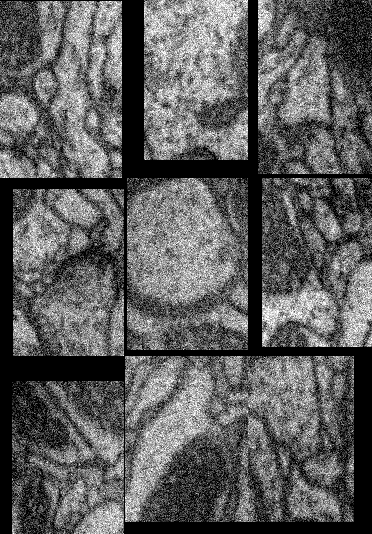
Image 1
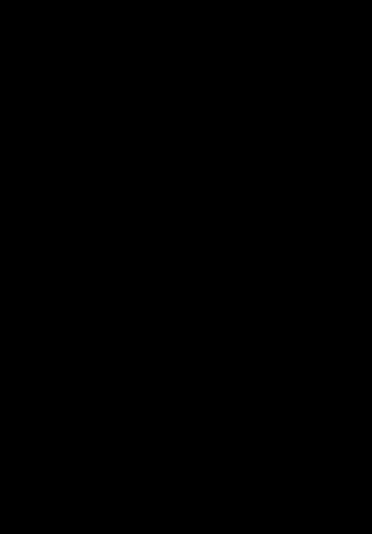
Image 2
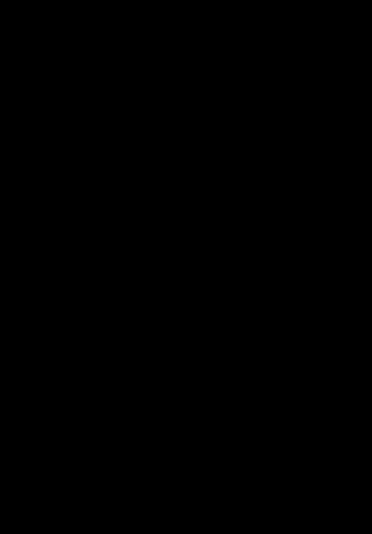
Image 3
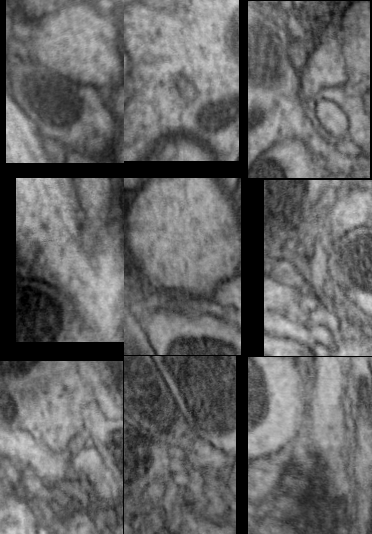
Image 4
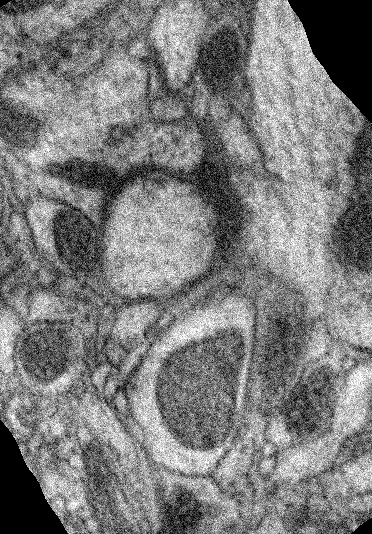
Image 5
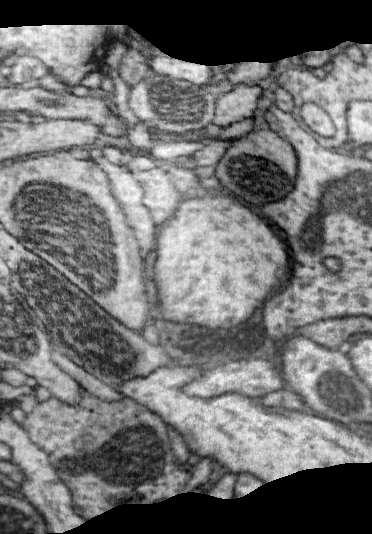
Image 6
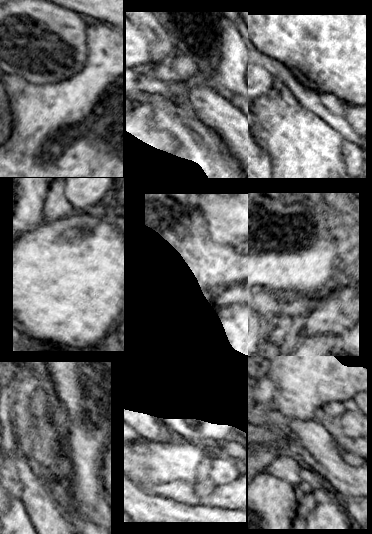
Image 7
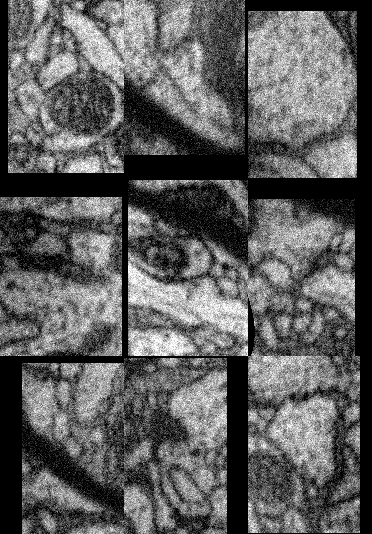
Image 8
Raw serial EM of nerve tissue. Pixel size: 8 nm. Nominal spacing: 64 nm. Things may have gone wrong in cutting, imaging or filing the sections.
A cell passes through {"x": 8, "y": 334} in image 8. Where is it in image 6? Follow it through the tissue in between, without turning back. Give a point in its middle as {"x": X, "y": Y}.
{"x": 328, "y": 332}

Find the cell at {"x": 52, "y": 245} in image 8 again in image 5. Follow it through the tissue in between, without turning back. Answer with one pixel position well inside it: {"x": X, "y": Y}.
{"x": 83, "y": 64}

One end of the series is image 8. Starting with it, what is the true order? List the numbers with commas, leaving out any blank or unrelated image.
8, 5, 4, 6, 1, 7

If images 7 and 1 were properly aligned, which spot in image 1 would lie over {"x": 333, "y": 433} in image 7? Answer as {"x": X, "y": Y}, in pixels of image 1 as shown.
{"x": 108, "y": 148}

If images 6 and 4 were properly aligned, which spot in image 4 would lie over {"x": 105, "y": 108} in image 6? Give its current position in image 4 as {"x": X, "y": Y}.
{"x": 371, "y": 338}

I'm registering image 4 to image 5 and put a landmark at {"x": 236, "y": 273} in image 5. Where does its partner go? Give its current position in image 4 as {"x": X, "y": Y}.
{"x": 147, "y": 301}

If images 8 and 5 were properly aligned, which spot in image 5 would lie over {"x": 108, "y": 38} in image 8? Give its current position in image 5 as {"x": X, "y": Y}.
{"x": 0, "y": 305}

